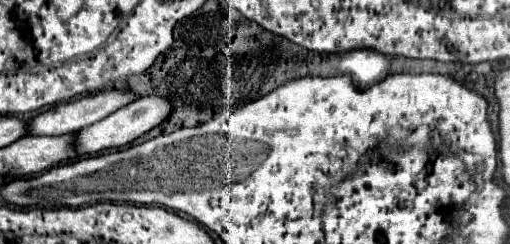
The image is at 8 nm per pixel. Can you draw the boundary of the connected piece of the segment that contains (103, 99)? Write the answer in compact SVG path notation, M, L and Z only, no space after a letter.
M107 89L107 91L101 91L101 93L85 95L81 99L71 101L71 103L59 103L53 109L43 111L37 117L29 119L27 121L27 133L29 135L65 135L65 133L75 133L75 131L79 131L83 127L93 125L95 121L101 121L103 117L107 117L115 109L121 109L123 105L127 105L127 103L131 103L135 99L137 99L137 95L133 95L133 93L121 93L117 89Z

